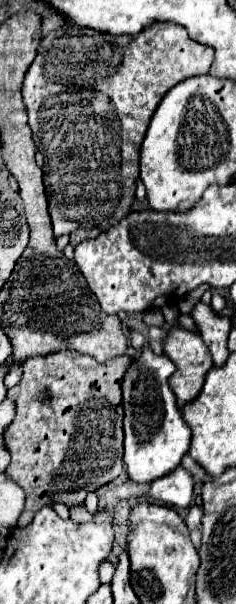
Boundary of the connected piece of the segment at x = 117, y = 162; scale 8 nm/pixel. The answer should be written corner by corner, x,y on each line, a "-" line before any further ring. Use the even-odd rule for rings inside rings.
67,20
63,32
51,32
51,36
43,38
37,58
23,80
23,102
35,146
45,158
43,182
55,236
89,226
107,232
131,212
139,180
139,150
155,108
161,98
187,76
207,74
211,62
213,48
191,40
187,30
177,24
153,24
131,40
131,36
115,38
79,28

